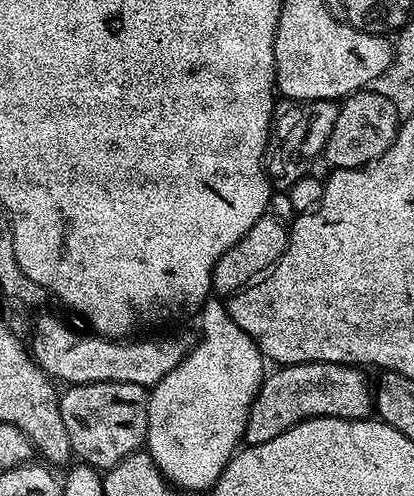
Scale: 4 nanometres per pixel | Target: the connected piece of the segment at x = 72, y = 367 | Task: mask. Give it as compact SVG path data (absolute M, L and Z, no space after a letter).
M43 315L35 320L36 344L31 344L30 354L49 377L61 384L64 382L64 385L133 383L151 389L170 373L170 369L174 369L174 365L181 363L190 350L190 343L184 339L148 339L145 343L113 341L87 330L75 331L56 315Z

